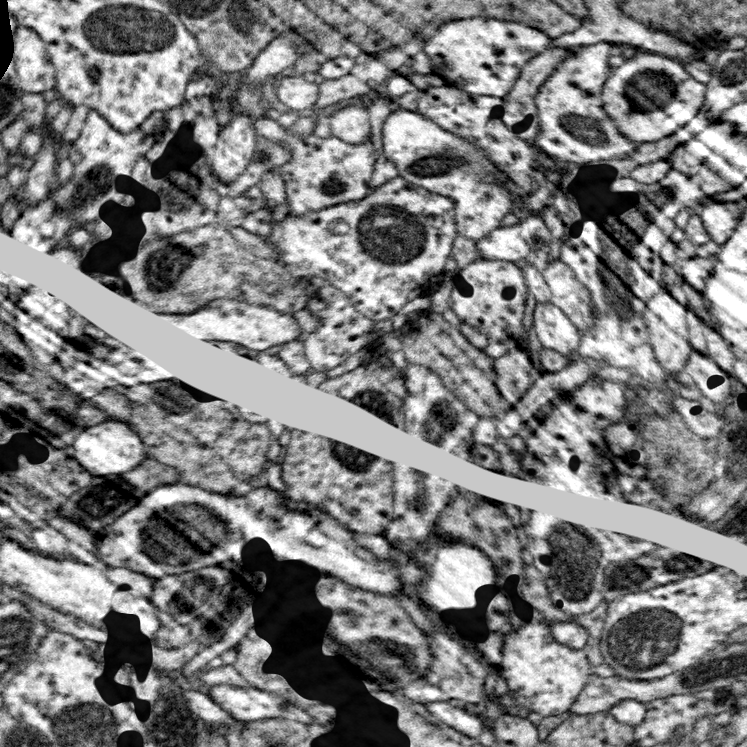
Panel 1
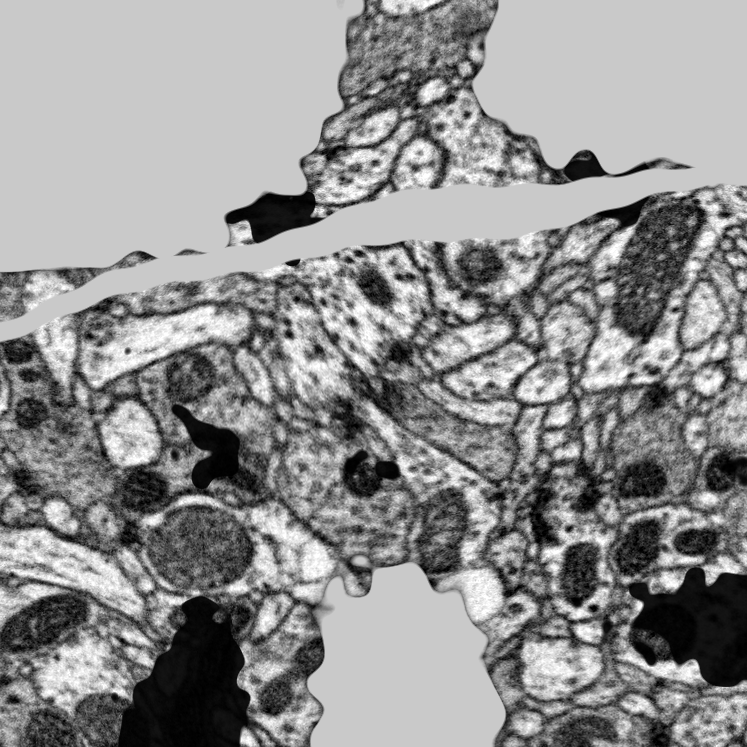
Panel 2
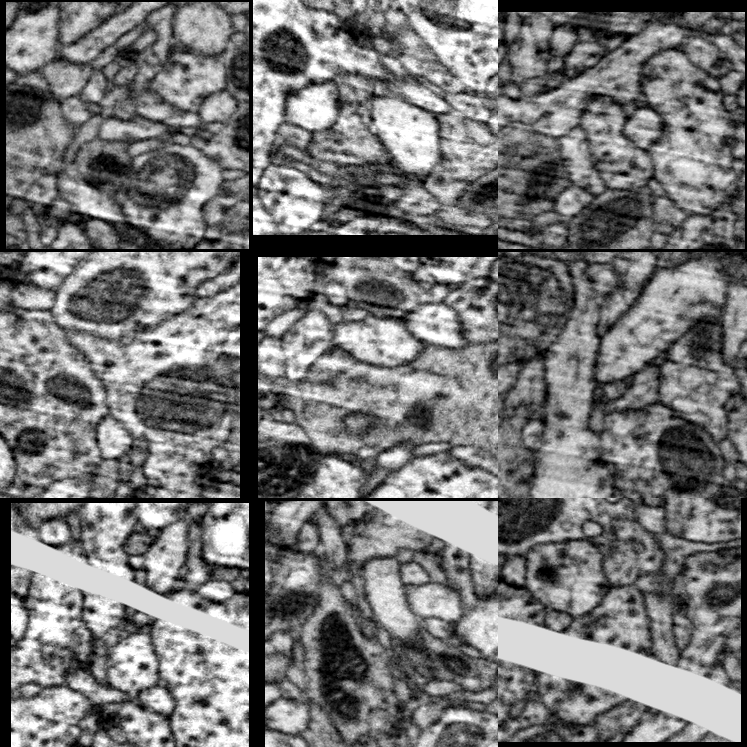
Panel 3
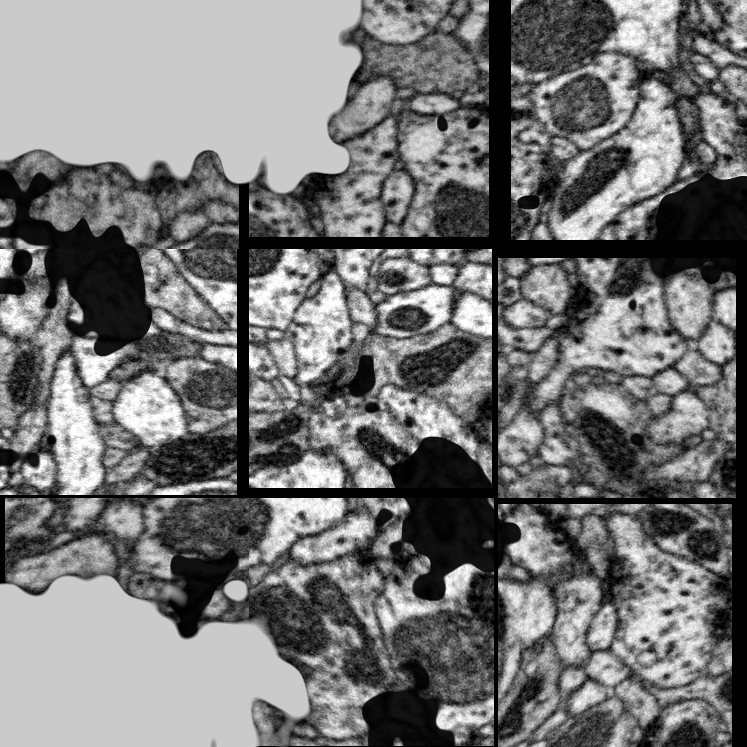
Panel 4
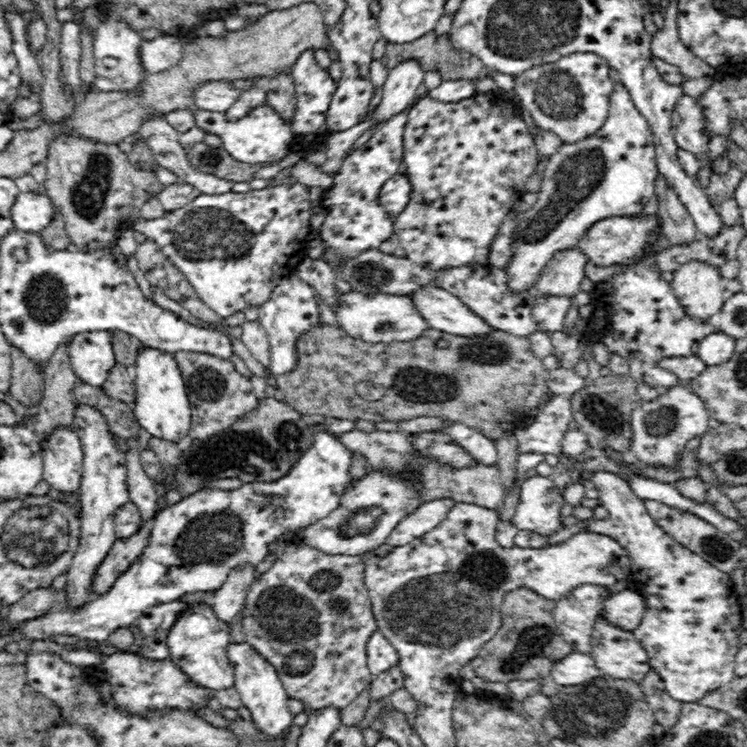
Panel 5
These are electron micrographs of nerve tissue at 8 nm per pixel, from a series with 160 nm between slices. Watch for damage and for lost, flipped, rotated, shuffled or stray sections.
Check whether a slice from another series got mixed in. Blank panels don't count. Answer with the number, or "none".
none

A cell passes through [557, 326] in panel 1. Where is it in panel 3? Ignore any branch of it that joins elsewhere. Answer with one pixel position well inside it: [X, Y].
[437, 324]

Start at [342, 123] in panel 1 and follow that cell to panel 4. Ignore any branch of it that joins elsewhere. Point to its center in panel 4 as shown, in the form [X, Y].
[373, 104]

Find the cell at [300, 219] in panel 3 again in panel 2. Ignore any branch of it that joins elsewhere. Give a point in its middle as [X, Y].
[57, 512]

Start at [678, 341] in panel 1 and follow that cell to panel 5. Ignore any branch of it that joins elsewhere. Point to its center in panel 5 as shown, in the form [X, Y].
[699, 288]

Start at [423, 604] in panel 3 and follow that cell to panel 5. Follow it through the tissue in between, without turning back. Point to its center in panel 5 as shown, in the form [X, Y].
[216, 97]

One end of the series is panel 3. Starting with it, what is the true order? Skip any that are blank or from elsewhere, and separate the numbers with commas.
3, 5, 4, 2, 1

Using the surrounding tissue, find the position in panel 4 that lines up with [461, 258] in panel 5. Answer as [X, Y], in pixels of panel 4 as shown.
[467, 253]

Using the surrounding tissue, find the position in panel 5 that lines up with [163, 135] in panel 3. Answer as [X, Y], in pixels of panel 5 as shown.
[657, 381]

